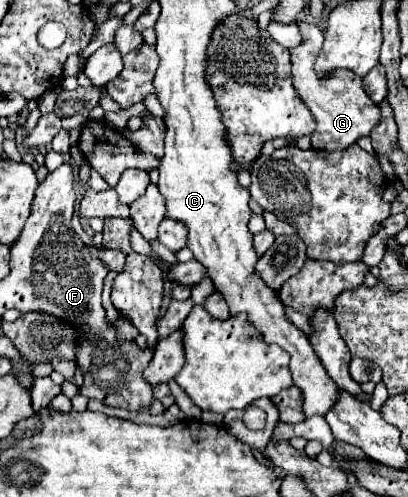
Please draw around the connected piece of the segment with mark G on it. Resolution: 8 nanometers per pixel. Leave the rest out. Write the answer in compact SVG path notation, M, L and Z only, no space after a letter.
M300 23L300 33L304 37L304 41L298 47L290 49L290 55L292 55L292 71L294 71L296 89L300 91L300 97L310 107L310 111L314 113L314 119L318 123L314 133L310 135L312 149L318 149L318 151L348 149L360 137L368 137L370 131L374 129L374 125L378 125L380 107L366 95L366 91L362 87L362 79L356 77L352 71L346 71L346 69L334 71L332 77L320 79L314 71L314 61L322 47L322 41L324 41L322 31L316 25Z

